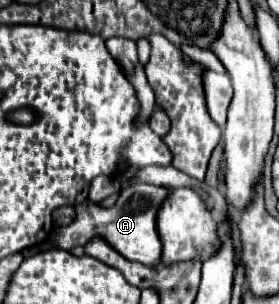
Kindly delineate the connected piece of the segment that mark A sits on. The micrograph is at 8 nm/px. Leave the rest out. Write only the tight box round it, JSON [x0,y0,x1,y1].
[50,185,170,267]

